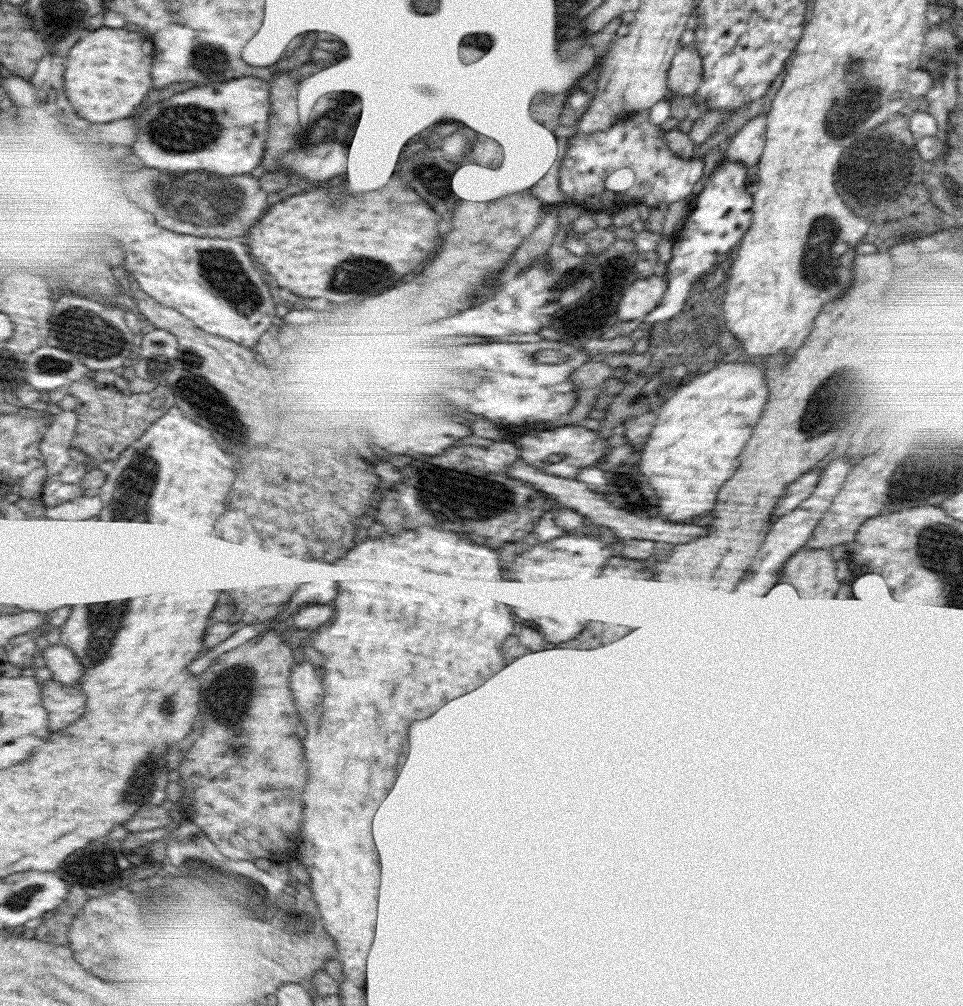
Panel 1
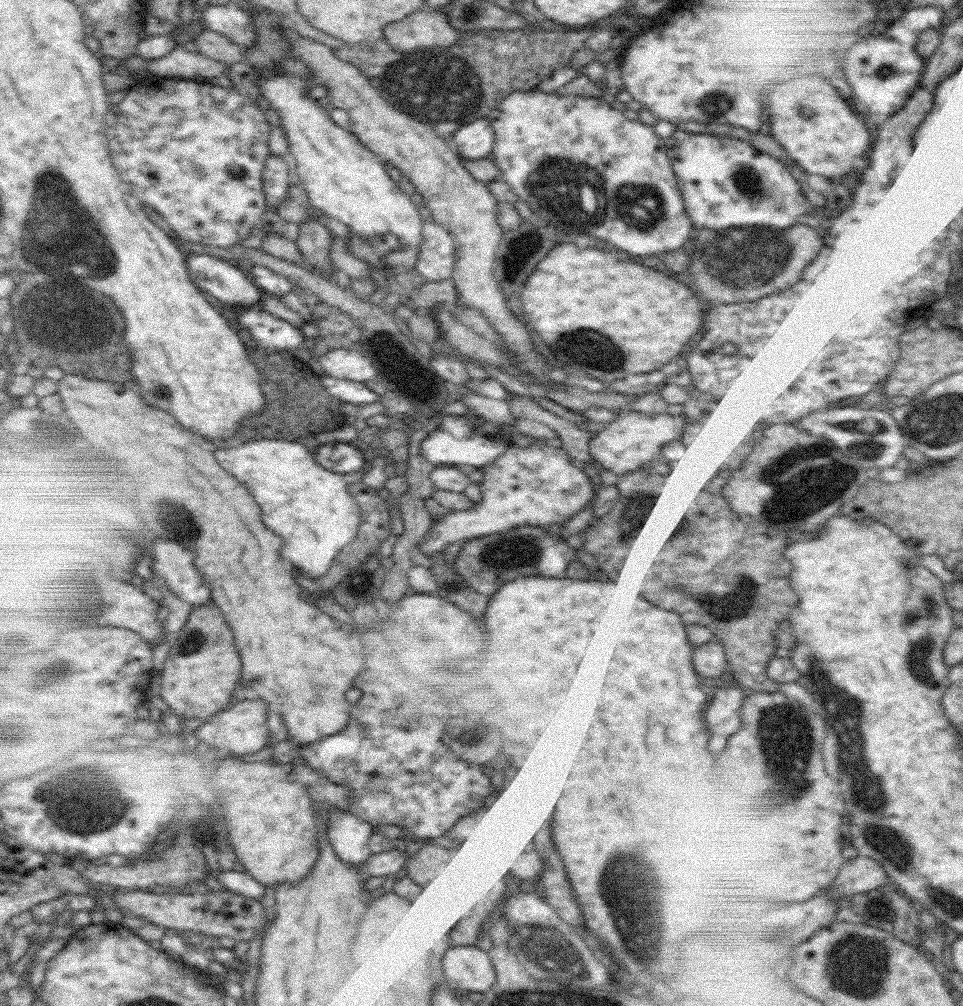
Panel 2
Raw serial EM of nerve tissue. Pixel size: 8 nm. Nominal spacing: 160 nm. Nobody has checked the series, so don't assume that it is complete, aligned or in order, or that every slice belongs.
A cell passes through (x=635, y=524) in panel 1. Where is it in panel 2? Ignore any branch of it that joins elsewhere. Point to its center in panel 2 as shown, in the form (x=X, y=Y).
(x=538, y=486)

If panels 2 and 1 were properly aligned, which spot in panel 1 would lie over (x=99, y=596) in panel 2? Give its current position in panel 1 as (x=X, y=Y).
(x=914, y=469)

